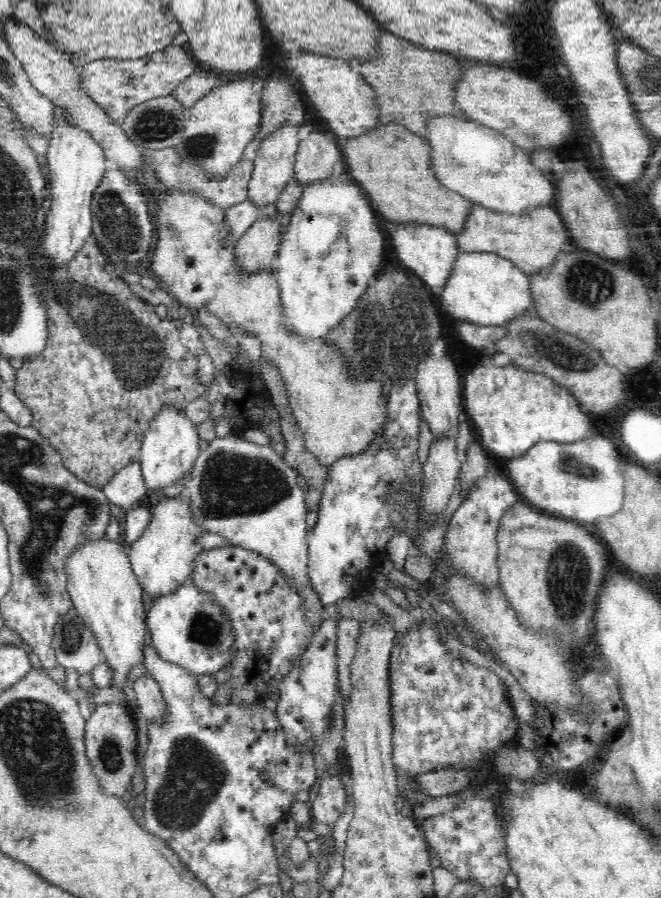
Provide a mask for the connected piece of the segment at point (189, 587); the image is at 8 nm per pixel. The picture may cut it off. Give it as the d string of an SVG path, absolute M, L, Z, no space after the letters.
M188 581L178 585L174 592L156 598L146 610L146 615L145 626L150 630L152 645L158 649L160 656L194 675L213 675L229 667L236 658L236 631L228 611L215 600L212 592L199 588L196 583Z

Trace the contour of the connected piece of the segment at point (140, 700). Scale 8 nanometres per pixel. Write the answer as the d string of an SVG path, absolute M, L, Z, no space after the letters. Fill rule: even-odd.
M148 676L137 678L133 689L136 693L136 702L139 706L138 713L143 716L147 722L150 722L156 715L161 715L165 709L161 688L157 681Z

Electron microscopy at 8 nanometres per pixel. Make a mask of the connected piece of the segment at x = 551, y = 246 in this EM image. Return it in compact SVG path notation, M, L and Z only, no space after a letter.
M480 205L472 208L472 214L466 216L466 228L458 235L458 243L460 243L460 251L463 252L495 252L510 261L514 261L516 266L524 271L527 275L537 274L538 272L550 272L556 264L558 254L565 252L567 249L573 248L568 228L562 221L560 213L556 208L544 206L536 208L530 214L522 214L522 216L511 215L508 213L499 213Z

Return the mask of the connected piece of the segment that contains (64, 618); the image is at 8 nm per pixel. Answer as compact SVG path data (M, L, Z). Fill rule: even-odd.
M74 607L58 617L52 646L58 663L79 675L92 673L98 664L106 661L92 627L84 623Z

